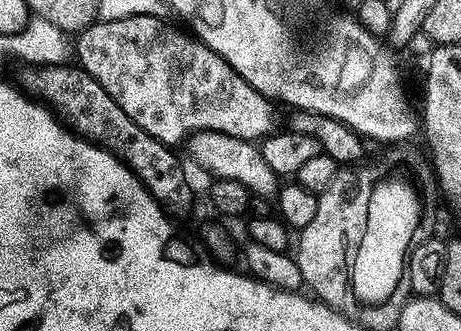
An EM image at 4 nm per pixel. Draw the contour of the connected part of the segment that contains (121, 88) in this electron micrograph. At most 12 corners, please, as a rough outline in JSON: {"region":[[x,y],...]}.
{"region":[[97,19],[74,56],[163,144],[253,142],[273,101],[201,40]]}

